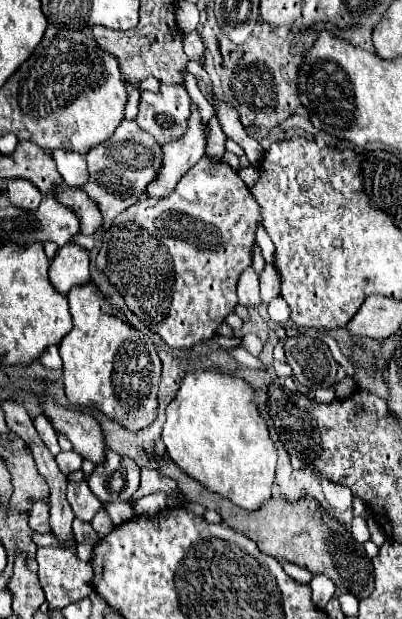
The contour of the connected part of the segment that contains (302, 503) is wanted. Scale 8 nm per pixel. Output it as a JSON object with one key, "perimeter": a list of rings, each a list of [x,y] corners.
{"perimeter":[[[158,457],[156,463],[162,475],[172,477],[178,483],[178,491],[188,501],[196,501],[206,509],[218,511],[228,527],[256,541],[258,549],[262,549],[264,553],[274,555],[278,561],[292,561],[296,565],[308,567],[312,573],[328,575],[336,583],[340,593],[352,593],[358,599],[364,599],[368,597],[366,593],[372,593],[374,589],[372,561],[366,555],[364,545],[354,541],[350,529],[344,523],[340,523],[336,517],[332,517],[314,497],[288,501],[282,495],[278,495],[266,501],[262,509],[256,509],[254,513],[246,513],[244,509],[238,509],[232,501],[226,501],[224,497],[218,497],[218,493],[210,493],[210,489],[202,487],[198,481],[192,481],[192,477],[182,473],[182,469],[178,469],[172,459]]]}

